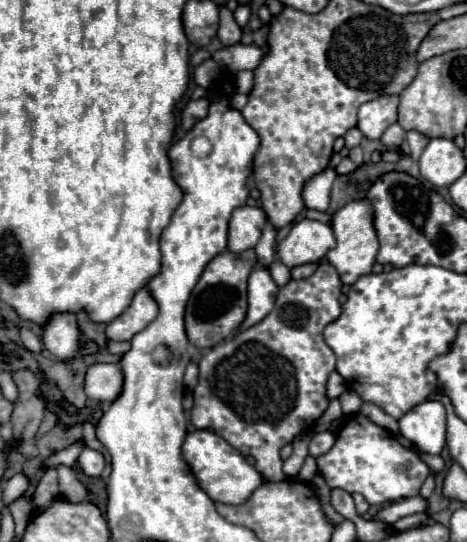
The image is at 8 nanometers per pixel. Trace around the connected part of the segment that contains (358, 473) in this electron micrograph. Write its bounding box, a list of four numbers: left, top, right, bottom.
[318,414,430,504]

